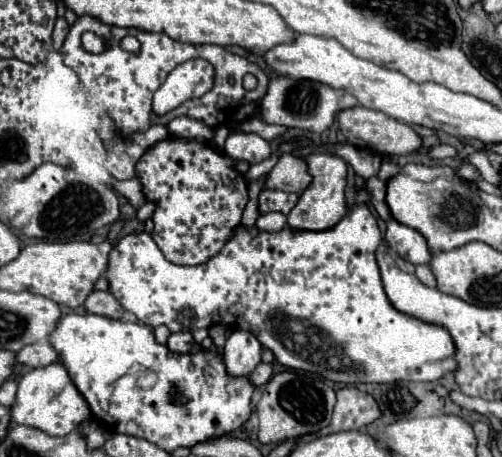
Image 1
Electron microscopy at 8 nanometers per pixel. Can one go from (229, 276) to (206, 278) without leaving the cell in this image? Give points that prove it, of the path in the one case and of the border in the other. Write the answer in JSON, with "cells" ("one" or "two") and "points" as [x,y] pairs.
{"cells":"one","points":[[220,274]]}

